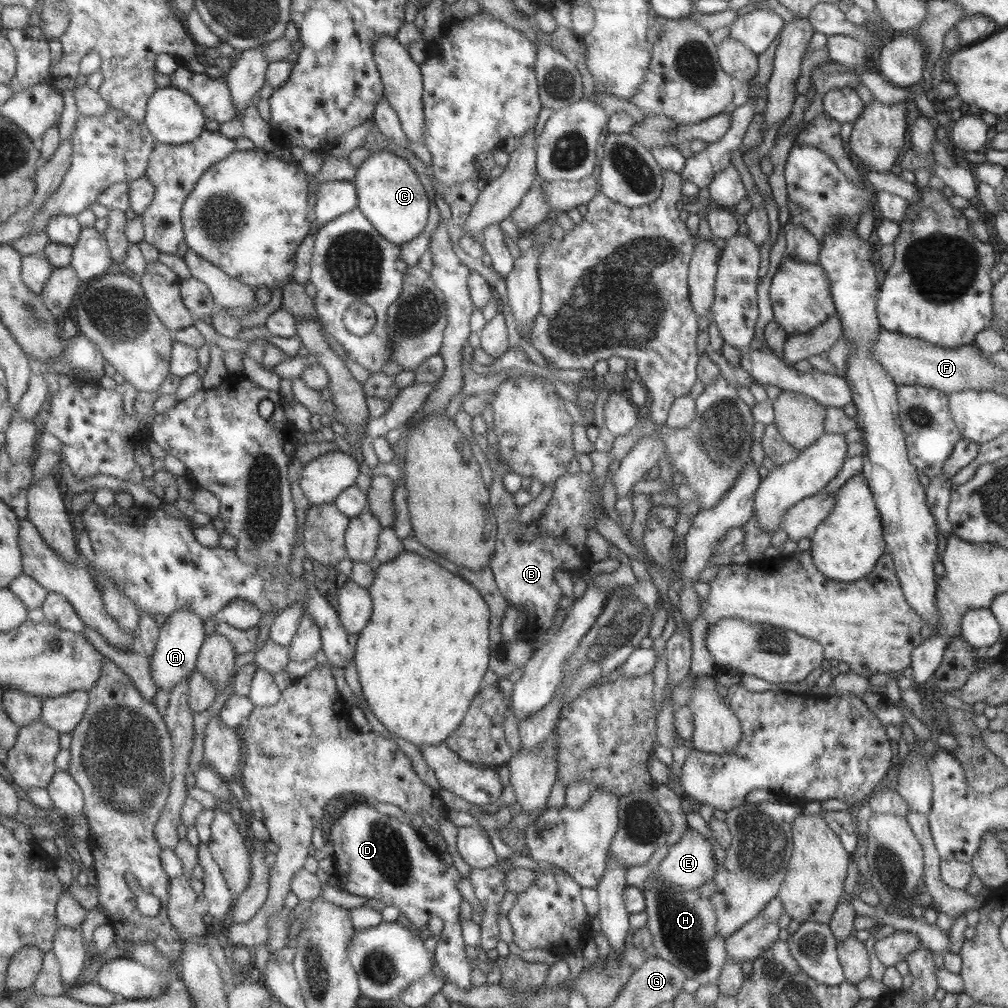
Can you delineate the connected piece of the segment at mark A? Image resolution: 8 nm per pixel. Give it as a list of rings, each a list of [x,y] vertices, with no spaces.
[[[187,607],[175,611],[160,628],[160,639],[151,658],[151,676],[159,690],[174,693],[183,678],[189,678],[196,671],[196,659],[204,643],[203,620]]]

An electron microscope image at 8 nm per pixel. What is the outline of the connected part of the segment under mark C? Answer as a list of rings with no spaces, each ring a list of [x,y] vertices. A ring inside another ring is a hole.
[[[393,148],[371,153],[358,166],[352,182],[356,190],[356,208],[383,239],[401,247],[421,235],[427,225],[428,187],[416,166],[405,155]]]

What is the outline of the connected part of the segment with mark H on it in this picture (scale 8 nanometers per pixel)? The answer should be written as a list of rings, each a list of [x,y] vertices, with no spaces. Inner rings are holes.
[[[648,875],[642,883],[646,927],[651,933],[651,940],[657,957],[677,967],[686,979],[695,979],[700,985],[717,980],[721,967],[726,963],[725,942],[716,929],[716,912],[709,897],[702,897],[698,888],[684,889],[662,883],[655,875]]]

